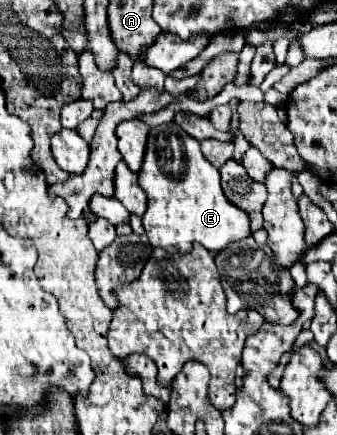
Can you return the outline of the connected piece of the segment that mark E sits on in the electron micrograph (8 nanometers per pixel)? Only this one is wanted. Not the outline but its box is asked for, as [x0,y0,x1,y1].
[138,121,250,253]

